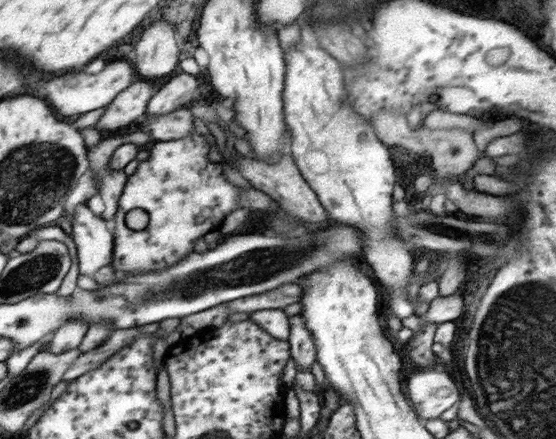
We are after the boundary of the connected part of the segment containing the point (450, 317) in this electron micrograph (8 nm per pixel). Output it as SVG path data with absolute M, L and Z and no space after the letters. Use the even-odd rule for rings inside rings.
M457 294L433 298L431 302L428 303L427 310L423 315L411 315L407 318L402 318L402 326L409 328L409 330L417 330L419 326L423 324L431 324L431 322L439 324L442 322L454 321L457 318L463 308L463 299Z

